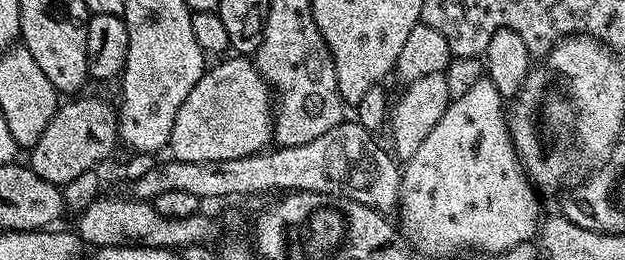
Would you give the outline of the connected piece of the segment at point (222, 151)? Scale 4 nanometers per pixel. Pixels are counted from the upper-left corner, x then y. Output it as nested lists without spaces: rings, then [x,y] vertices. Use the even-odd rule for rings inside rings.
[[[226,56],[215,62],[218,63],[215,66],[213,63],[202,73],[196,88],[188,92],[188,100],[184,100],[184,104],[180,106],[180,112],[176,114],[176,124],[172,126],[172,136],[168,147],[169,153],[174,153],[171,154],[173,161],[236,160],[240,156],[261,154],[271,145],[274,136],[276,102],[272,97],[269,84],[266,83],[266,77],[246,56]]]

